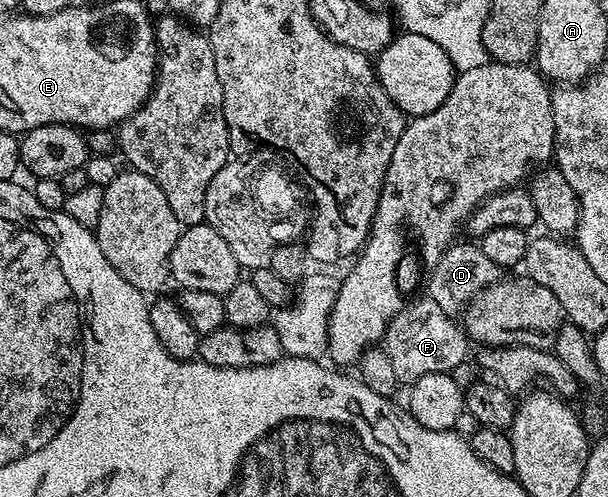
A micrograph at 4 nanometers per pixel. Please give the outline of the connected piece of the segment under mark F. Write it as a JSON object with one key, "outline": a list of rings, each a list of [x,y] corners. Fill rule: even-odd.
{"outline":[[[427,298],[415,300],[405,303],[404,309],[389,322],[382,341],[382,348],[388,353],[400,382],[417,380],[422,378],[422,374],[455,373],[456,367],[467,358],[470,347],[463,327],[453,317],[447,316],[438,302]]]}

